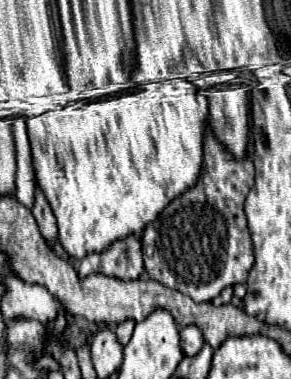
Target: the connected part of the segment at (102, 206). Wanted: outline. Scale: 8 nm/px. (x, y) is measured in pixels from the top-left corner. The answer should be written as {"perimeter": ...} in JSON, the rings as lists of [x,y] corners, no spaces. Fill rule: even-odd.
{"perimeter":[[[172,79],[172,81],[162,81],[162,83],[148,83],[132,93],[122,93],[114,95],[108,99],[98,99],[98,101],[76,101],[72,105],[66,105],[64,109],[58,111],[48,111],[38,117],[26,119],[26,129],[28,129],[28,139],[32,147],[32,165],[34,165],[34,175],[36,175],[36,185],[40,191],[46,195],[52,213],[58,223],[58,239],[66,253],[74,259],[84,259],[88,253],[102,253],[106,251],[114,241],[124,239],[128,235],[142,235],[144,227],[156,219],[156,215],[180,193],[188,191],[192,183],[200,177],[202,169],[202,139],[204,139],[204,129],[208,121],[208,101],[206,97],[186,79]]]}

